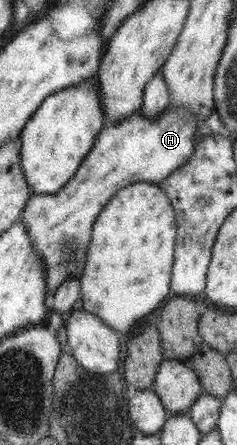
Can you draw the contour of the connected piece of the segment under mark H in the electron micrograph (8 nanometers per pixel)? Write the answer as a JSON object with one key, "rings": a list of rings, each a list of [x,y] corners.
{"rings":[[[171,101],[166,110],[157,117],[147,117],[142,111],[137,111],[117,124],[105,125],[97,134],[92,150],[79,164],[75,175],[57,193],[29,196],[19,220],[26,227],[29,239],[32,241],[32,247],[40,253],[42,261],[44,261],[46,285],[49,286],[47,297],[53,297],[59,286],[68,277],[74,277],[74,275],[80,277],[82,275],[90,246],[93,224],[101,210],[117,191],[139,181],[158,184],[190,158],[198,141],[194,139],[197,122],[192,117],[192,113],[188,113],[186,109],[182,109],[180,105]]]}

